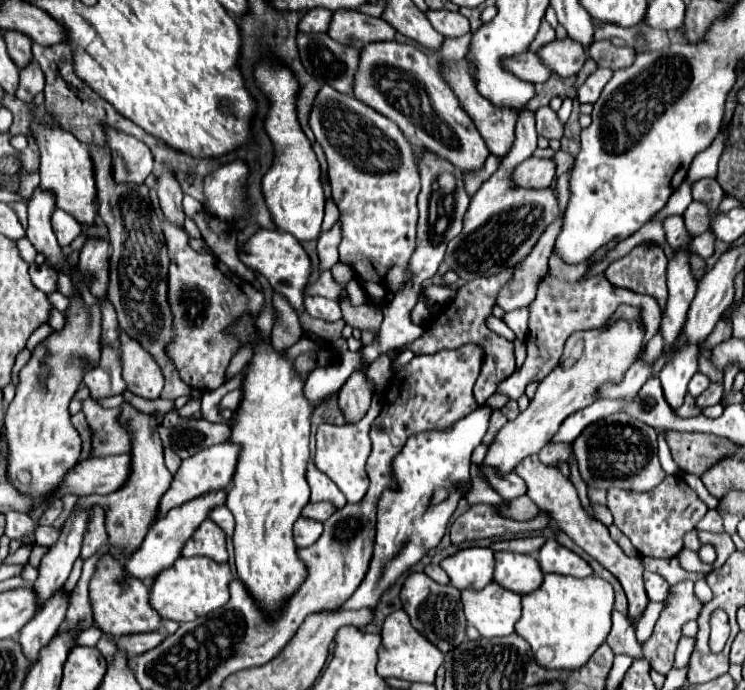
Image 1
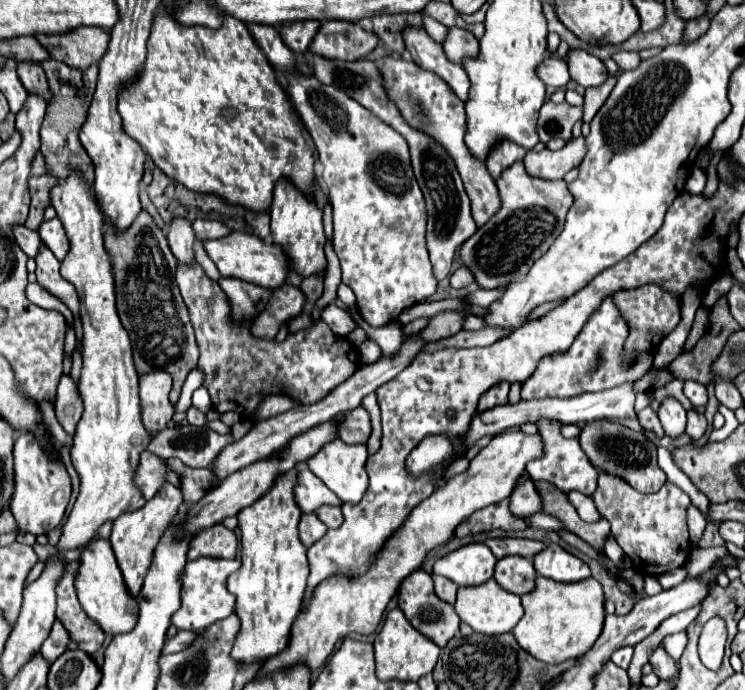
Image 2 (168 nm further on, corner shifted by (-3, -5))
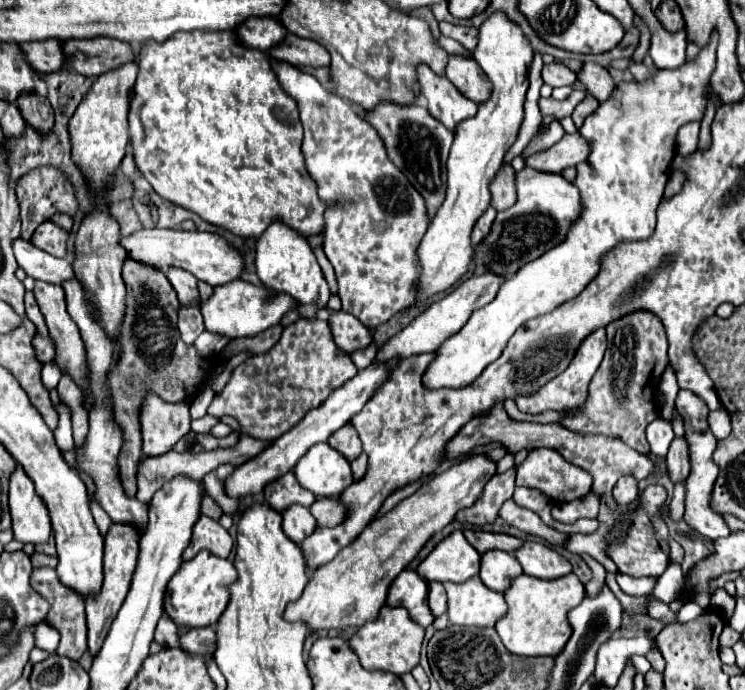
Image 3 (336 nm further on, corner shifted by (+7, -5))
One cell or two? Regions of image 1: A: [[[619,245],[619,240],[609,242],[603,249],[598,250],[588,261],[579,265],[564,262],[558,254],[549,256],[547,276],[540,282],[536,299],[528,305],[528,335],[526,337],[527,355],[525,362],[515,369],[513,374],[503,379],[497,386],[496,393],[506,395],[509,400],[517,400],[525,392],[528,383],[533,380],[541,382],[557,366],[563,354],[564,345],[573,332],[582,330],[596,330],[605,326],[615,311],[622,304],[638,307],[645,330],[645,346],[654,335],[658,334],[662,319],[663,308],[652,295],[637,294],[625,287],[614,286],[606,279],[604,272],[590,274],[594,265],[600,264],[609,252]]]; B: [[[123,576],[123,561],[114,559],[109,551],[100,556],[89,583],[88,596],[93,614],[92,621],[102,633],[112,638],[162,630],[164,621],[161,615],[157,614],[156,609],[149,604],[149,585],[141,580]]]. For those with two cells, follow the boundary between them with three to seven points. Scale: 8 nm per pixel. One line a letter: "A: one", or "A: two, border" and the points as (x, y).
A: one
B: one

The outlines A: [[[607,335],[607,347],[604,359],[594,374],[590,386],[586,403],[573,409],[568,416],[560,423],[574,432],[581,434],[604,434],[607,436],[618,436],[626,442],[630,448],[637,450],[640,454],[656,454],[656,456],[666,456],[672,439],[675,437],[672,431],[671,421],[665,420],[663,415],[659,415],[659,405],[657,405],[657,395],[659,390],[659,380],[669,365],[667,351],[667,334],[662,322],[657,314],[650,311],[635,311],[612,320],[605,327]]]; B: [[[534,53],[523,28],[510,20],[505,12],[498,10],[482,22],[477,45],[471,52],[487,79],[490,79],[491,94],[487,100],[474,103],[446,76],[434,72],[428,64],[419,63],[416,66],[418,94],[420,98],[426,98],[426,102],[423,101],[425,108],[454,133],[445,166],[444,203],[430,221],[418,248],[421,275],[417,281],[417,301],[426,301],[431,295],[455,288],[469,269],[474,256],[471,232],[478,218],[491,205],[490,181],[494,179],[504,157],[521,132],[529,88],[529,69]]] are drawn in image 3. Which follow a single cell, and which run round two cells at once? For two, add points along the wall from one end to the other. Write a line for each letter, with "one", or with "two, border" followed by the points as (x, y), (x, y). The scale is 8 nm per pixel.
A: two, border (659, 415), (645, 428), (645, 438), (649, 444), (650, 451)
B: two, border (477, 103), (477, 110), (474, 114), (463, 119), (453, 130)

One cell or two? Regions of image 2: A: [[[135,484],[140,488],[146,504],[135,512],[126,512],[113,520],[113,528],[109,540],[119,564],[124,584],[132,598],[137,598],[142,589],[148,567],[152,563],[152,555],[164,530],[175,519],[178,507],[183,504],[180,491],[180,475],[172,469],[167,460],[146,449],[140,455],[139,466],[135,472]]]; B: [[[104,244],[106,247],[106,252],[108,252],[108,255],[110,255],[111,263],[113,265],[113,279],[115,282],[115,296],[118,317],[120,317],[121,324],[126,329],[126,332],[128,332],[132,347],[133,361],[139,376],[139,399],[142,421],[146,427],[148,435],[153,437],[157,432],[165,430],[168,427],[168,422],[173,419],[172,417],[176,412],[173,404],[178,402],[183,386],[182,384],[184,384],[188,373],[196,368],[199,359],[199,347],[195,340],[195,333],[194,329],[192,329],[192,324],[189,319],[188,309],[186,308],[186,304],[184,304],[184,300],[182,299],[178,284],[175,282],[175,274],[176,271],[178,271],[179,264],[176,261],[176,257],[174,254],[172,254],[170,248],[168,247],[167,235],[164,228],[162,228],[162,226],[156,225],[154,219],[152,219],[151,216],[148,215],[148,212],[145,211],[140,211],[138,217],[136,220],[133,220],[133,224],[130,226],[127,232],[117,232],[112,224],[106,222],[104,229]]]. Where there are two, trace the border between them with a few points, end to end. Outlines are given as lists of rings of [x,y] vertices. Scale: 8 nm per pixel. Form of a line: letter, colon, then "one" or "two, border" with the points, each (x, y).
A: two, border (178, 487), (165, 482), (146, 501)
B: two, border (139, 377), (143, 373), (156, 369), (165, 371), (172, 379), (170, 397), (173, 403)

